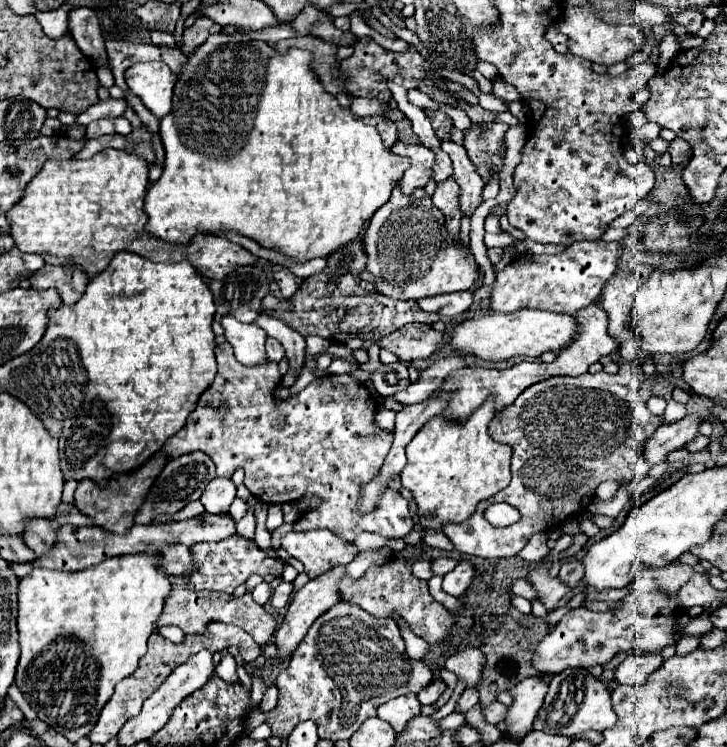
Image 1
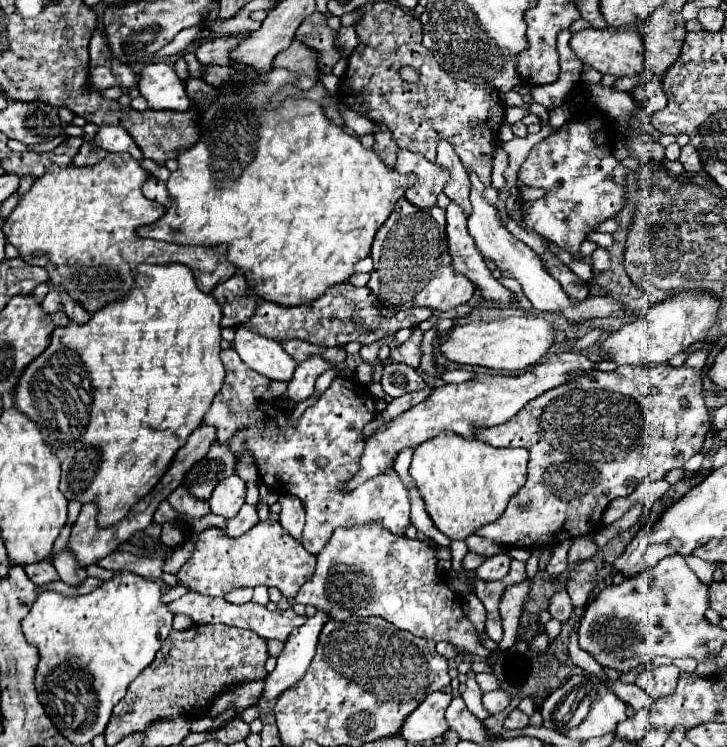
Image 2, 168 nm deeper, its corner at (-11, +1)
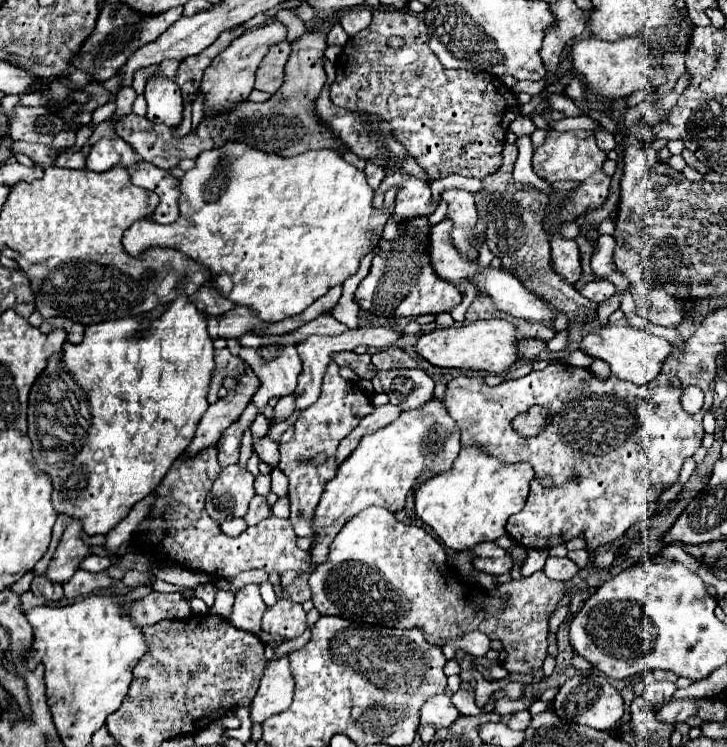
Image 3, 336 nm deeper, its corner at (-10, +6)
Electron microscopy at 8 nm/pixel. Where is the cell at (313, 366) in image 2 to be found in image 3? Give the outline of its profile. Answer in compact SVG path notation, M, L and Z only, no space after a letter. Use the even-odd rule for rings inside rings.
M289 395L289 397L283 397L279 399L279 403L273 407L273 423L281 423L285 421L291 413L293 413L293 403L295 403L295 395Z

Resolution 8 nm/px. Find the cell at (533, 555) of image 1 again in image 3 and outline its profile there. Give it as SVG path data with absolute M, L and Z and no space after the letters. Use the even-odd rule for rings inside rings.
M547 557L547 563L543 567L543 573L549 579L559 579L559 581L569 581L577 571L579 571L579 567L567 557L563 557L563 559Z

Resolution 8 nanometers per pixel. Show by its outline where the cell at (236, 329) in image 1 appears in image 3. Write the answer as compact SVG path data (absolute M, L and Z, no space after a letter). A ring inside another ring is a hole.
M285 345L285 349L279 351L279 357L271 361L263 361L257 349L241 349L239 357L249 363L261 379L261 387L253 397L253 403L259 407L259 411L271 397L285 397L295 391L303 363L299 361L299 353L295 353L293 345Z

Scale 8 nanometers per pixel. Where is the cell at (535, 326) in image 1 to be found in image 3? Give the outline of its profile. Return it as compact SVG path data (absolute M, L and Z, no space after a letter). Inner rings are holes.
M489 319L489 321L475 321L463 327L435 329L419 337L419 341L415 343L415 353L419 353L425 361L429 361L435 367L505 373L517 361L515 325L511 325L505 319Z

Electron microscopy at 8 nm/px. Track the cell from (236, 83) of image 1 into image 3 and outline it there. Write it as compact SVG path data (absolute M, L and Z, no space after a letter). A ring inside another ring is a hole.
M235 141L235 143L227 143L227 145L219 147L219 149L211 149L211 151L201 153L197 157L195 169L191 169L191 171L185 173L185 177L181 179L181 199L179 199L181 215L179 215L179 219L175 223L171 223L171 225L159 225L155 221L139 219L139 221L135 221L125 231L125 235L123 235L123 247L133 257L141 257L143 251L147 251L151 247L177 249L183 255L189 255L199 265L203 265L205 269L209 269L213 287L223 297L229 297L229 301L233 301L235 305L245 305L249 309L253 309L255 315L261 321L265 321L265 323L277 323L277 321L283 321L287 317L293 317L293 315L303 313L309 305L313 305L319 297L323 297L331 287L341 285L345 279L349 279L351 275L357 273L361 259L379 243L379 233L383 233L383 225L393 215L393 203L395 203L397 189L389 189L385 193L385 209L375 209L373 207L373 193L375 191L367 185L365 173L361 173L353 165L349 165L337 151L331 151L331 149L307 151L303 155L295 155L291 159L283 159L283 157L277 157L277 155L267 155L263 151L257 151L257 149L249 149L247 145Z

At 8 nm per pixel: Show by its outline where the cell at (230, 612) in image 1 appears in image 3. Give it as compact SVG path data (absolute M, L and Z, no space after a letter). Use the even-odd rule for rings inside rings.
M281 585L274 586L277 602L263 615L263 631L295 639L307 629L307 615L299 603L280 598Z

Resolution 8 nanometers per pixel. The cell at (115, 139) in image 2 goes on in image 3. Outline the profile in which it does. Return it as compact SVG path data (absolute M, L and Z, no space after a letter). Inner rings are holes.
M101 139L93 145L87 157L87 169L95 173L105 173L107 169L113 169L117 165L131 167L137 161L139 157L123 139Z

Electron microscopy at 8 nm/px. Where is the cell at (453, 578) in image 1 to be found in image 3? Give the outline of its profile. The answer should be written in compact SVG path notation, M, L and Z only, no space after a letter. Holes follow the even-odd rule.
M505 555L505 557L501 557L501 559L475 557L475 559L473 559L473 565L475 565L475 569L479 569L479 571L491 573L491 575L503 575L503 573L509 573L509 571L511 571L513 559L511 559L511 555Z

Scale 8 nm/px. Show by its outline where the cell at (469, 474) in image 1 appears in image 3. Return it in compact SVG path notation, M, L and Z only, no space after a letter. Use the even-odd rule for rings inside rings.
M465 447L451 471L425 481L415 491L415 513L439 535L443 545L455 551L467 551L505 535L505 523L523 509L533 477L529 463L503 465L477 447Z

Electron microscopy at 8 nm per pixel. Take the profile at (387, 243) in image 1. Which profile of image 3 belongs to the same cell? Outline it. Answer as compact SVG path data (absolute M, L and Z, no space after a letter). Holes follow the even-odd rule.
M417 217L401 225L389 219L383 239L375 247L373 267L355 291L355 301L363 311L375 317L419 317L427 313L445 313L461 303L459 289L439 279L431 269L427 251L429 231L431 225L427 217Z

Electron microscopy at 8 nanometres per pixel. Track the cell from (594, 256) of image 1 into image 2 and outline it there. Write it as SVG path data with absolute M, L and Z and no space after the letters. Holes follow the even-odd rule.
M598 246L592 256L590 256L590 266L592 266L592 272L598 272L598 274L604 274L608 272L612 260L610 260L610 252L602 246Z

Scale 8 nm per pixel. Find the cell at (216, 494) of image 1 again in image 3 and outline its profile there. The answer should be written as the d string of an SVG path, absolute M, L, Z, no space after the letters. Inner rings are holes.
M229 465L207 495L207 513L219 525L231 517L243 517L253 499L253 475L241 465Z

